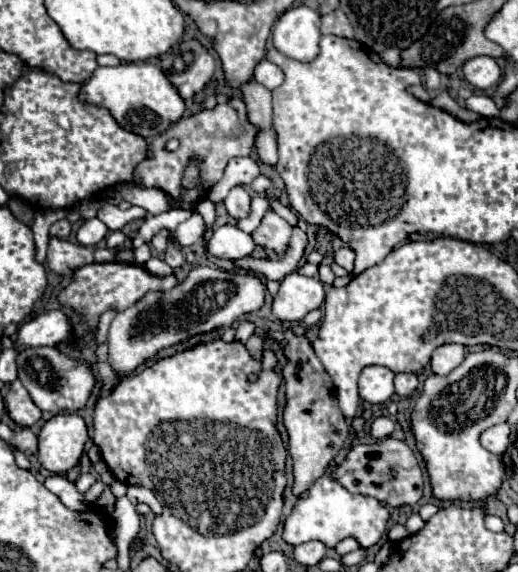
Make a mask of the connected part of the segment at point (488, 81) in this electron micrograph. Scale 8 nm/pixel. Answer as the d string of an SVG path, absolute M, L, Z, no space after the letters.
M475 56L475 58L467 60L463 64L463 74L465 74L465 80L469 80L479 90L497 86L501 80L501 68L489 56Z

